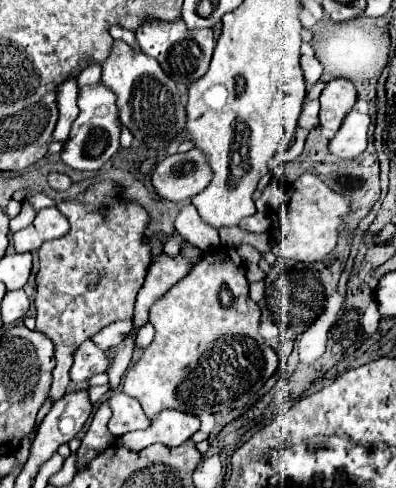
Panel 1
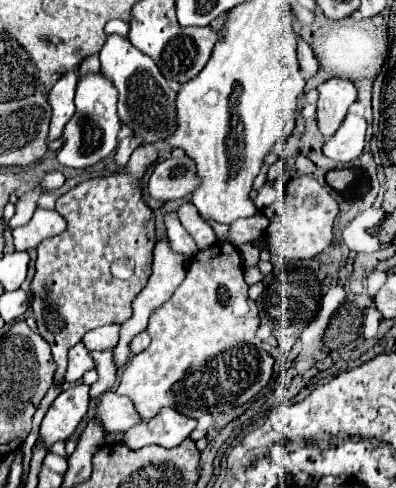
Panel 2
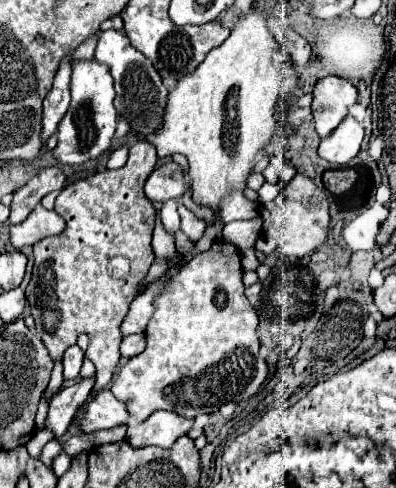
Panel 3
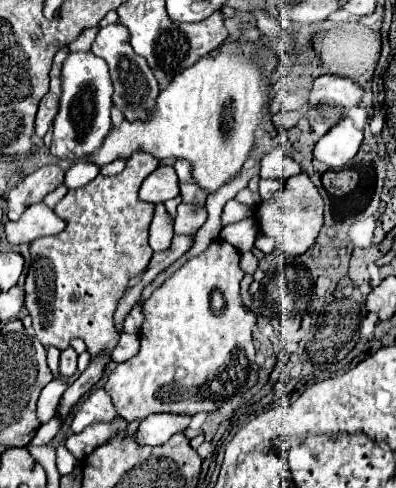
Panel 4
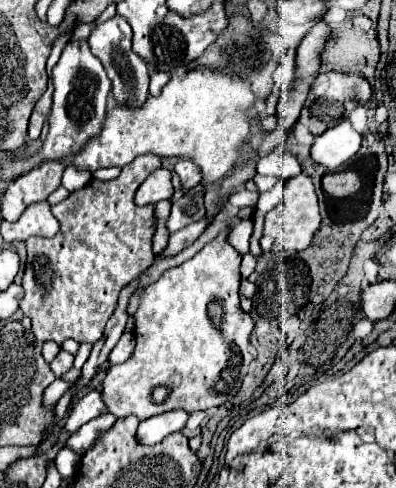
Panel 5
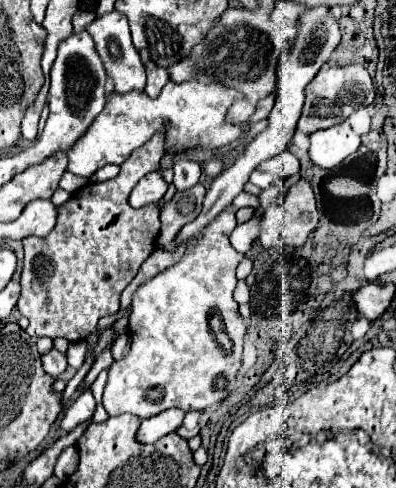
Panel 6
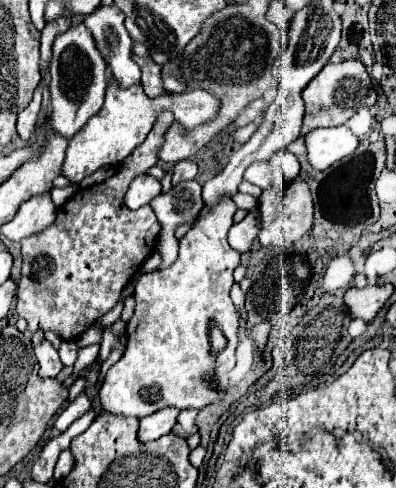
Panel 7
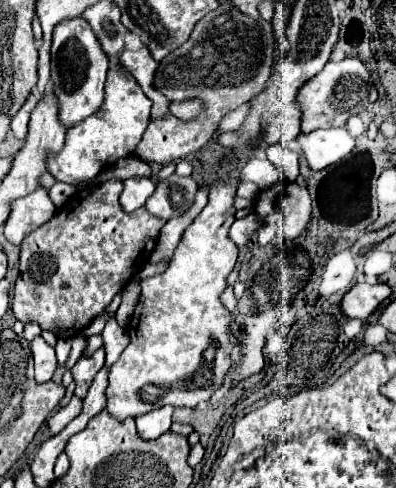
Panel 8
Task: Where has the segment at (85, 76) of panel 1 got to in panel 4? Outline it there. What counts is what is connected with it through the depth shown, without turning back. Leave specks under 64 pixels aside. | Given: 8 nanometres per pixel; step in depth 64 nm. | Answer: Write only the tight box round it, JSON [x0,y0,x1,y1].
[72,26,98,52]

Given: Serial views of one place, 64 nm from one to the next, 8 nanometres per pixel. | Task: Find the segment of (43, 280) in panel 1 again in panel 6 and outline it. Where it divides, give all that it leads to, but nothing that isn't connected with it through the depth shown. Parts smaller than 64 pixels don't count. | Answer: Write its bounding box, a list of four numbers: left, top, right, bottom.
[16,132,164,342]

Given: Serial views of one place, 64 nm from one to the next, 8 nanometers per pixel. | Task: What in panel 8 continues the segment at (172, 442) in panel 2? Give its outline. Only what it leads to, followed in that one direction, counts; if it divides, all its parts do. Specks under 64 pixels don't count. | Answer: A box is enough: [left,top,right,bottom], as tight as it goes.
[134,406,174,440]

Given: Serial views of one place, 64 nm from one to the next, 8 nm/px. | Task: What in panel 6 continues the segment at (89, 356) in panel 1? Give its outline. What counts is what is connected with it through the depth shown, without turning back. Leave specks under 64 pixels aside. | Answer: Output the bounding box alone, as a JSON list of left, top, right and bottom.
[42,350,66,376]

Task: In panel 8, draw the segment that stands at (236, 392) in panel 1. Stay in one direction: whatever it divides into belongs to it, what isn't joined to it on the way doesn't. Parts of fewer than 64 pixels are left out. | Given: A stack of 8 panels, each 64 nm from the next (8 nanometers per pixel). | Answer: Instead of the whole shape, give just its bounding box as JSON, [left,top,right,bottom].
[106,88,268,418]

